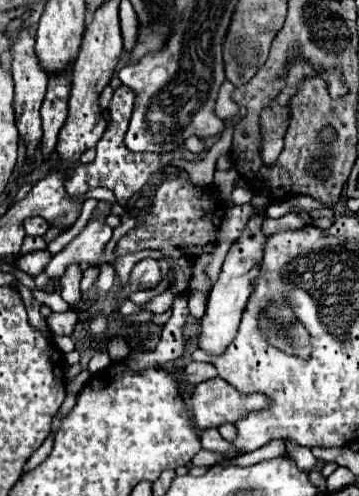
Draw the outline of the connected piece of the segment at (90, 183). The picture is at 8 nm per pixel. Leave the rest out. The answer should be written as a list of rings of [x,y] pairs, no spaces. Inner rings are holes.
[[[120,86],[114,90],[114,96],[110,100],[108,112],[110,112],[110,124],[104,132],[104,144],[98,144],[96,158],[90,164],[78,164],[72,170],[66,170],[66,194],[74,200],[82,200],[84,194],[96,186],[106,186],[114,192],[118,204],[126,204],[134,192],[138,192],[144,184],[150,182],[154,174],[162,170],[162,154],[158,152],[132,152],[124,146],[124,134],[128,130],[130,114],[134,108],[136,94],[128,86]]]

